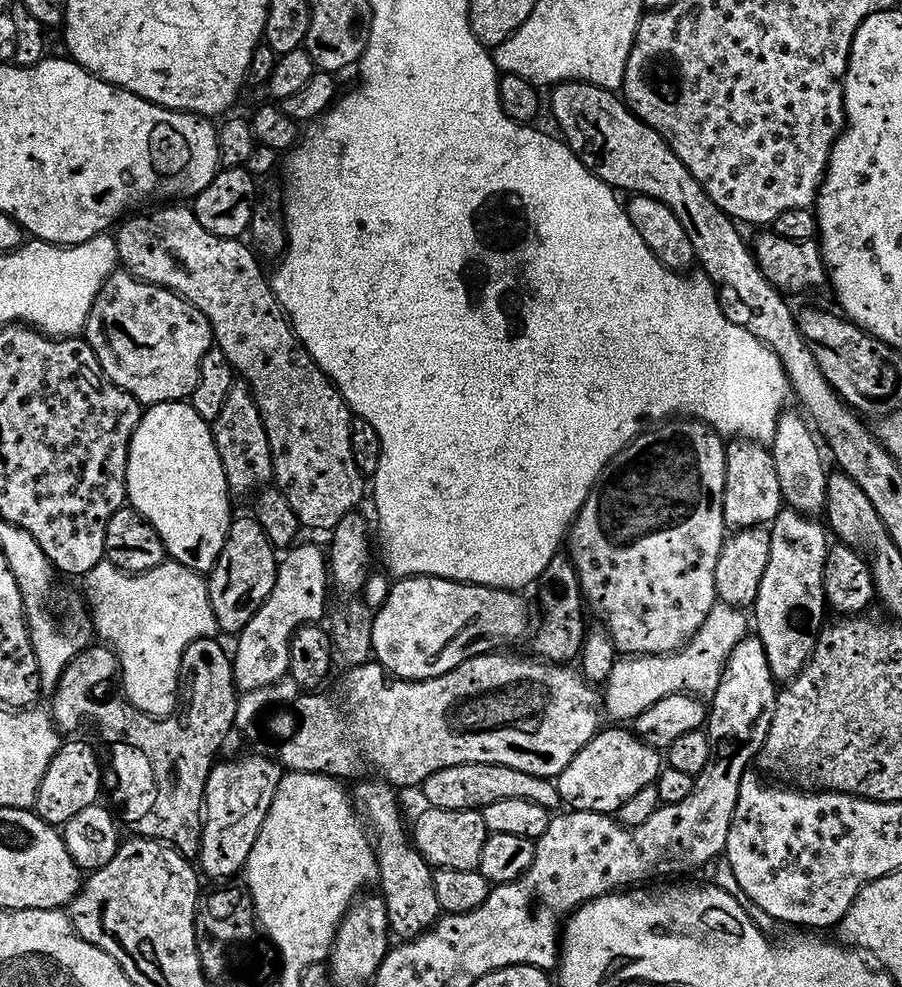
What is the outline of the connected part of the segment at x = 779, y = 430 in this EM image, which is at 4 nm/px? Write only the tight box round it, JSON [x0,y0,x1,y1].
[770,415,829,514]

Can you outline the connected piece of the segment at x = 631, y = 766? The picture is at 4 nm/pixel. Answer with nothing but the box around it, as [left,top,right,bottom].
[558,731,662,814]

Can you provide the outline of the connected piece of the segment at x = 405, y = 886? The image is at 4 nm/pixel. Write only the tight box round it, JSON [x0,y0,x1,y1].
[378,847,441,938]

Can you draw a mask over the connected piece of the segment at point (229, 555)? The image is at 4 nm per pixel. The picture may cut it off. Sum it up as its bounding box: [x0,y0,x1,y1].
[210,519,278,633]

